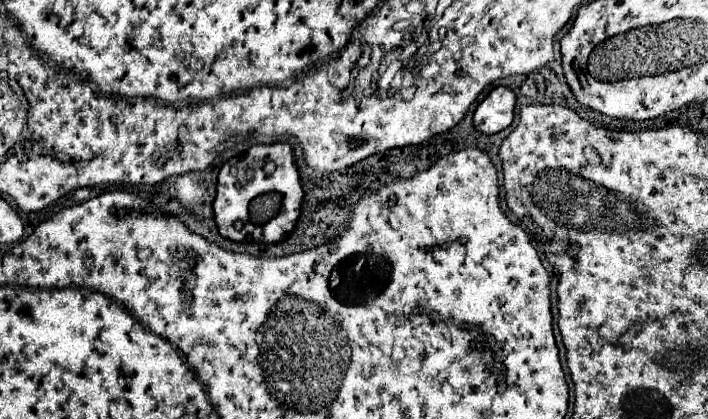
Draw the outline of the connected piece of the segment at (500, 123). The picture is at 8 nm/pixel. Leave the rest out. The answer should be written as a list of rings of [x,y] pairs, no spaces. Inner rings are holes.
[[[494,88],[474,112],[474,128],[482,134],[496,134],[512,124],[514,118],[514,92],[510,88]]]

